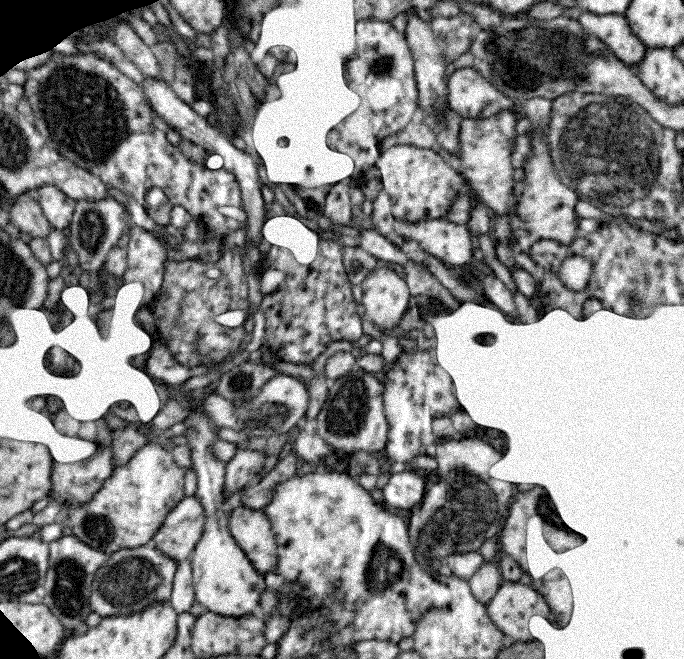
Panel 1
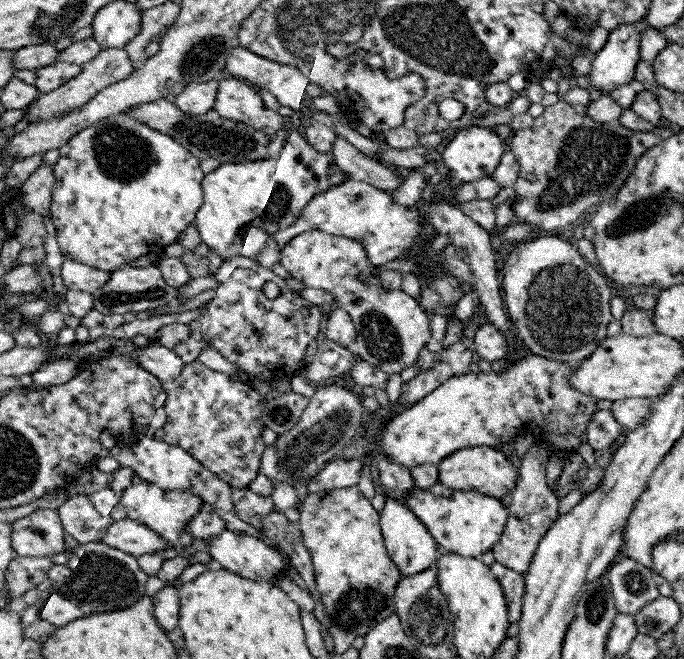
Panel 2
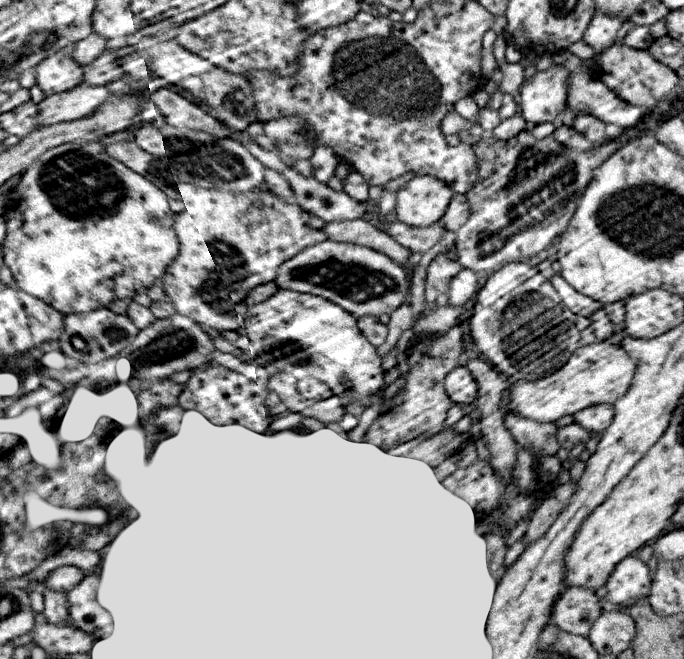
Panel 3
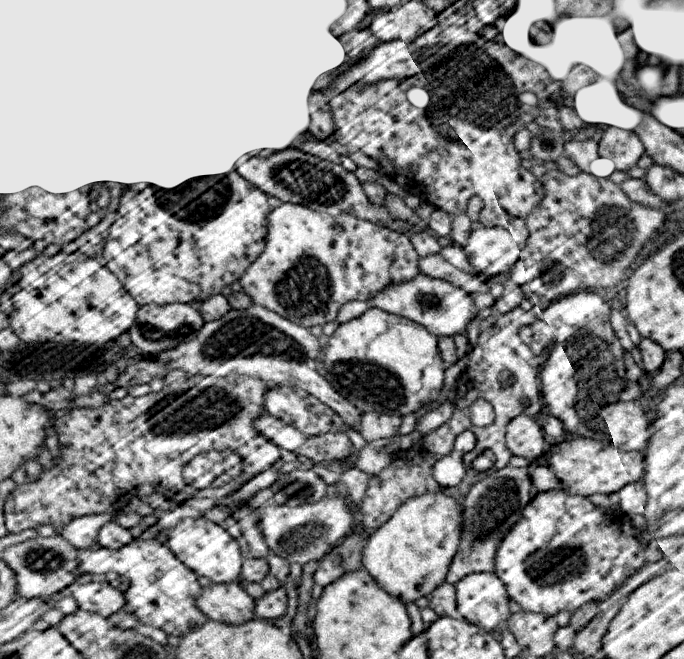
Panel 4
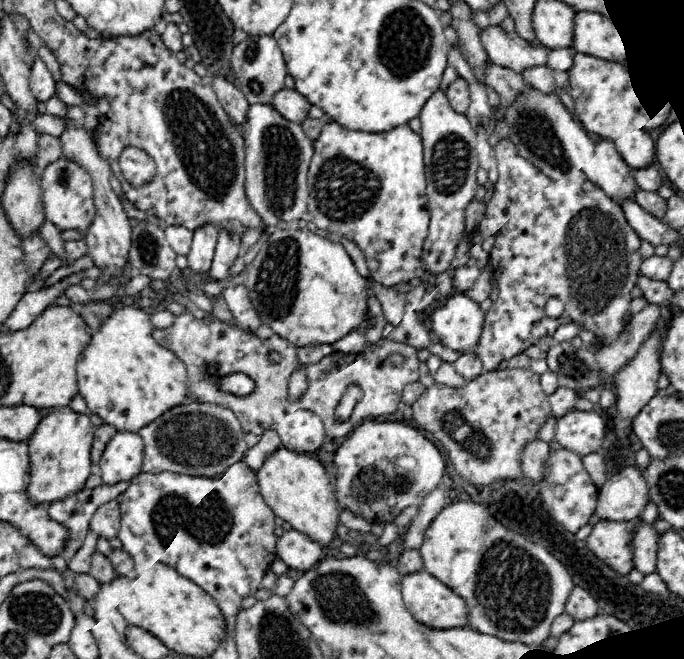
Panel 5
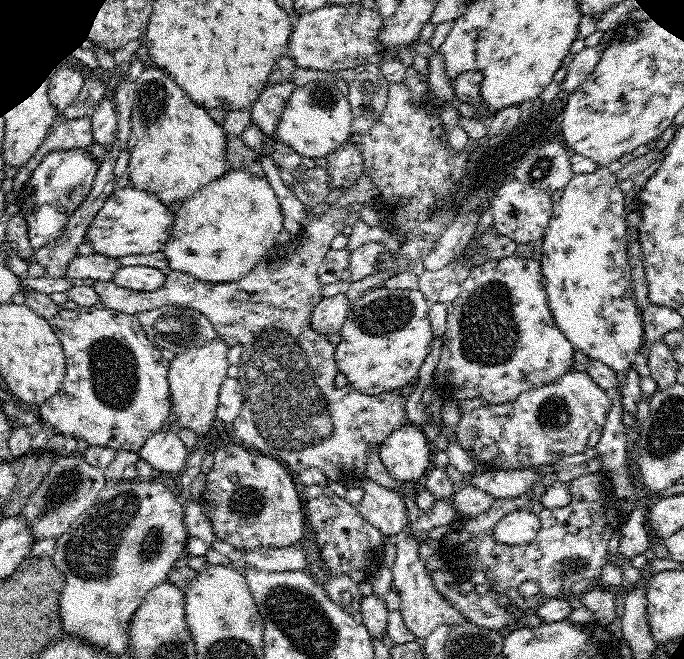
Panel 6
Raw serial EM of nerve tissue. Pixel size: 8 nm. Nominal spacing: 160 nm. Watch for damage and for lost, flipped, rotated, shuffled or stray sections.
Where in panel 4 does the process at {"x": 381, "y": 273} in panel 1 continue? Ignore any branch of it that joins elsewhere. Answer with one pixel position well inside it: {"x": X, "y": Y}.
{"x": 382, "y": 364}

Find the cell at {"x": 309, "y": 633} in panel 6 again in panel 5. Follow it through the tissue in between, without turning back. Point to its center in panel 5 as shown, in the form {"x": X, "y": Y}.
{"x": 567, "y": 491}

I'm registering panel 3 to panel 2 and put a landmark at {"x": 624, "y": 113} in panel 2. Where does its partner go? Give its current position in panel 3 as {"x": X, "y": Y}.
{"x": 573, "y": 130}

